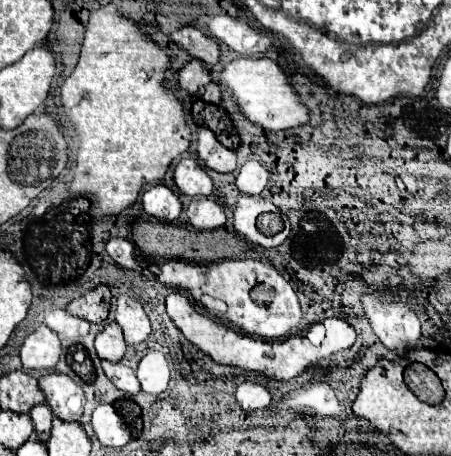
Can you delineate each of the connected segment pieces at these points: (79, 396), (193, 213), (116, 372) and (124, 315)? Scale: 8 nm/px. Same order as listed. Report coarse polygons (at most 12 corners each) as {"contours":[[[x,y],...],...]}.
{"contours":[[[46,373],[40,387],[54,415],[78,421],[82,387],[64,373]],[[208,197],[186,207],[198,231],[218,229],[226,223],[222,205]],[[102,361],[106,377],[126,393],[136,395],[136,371]],[[128,295],[118,297],[116,323],[128,345],[150,335],[144,307]]]}

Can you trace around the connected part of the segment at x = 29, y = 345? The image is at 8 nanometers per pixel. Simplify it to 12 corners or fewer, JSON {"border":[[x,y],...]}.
{"border":[[40,325],[22,343],[24,369],[54,369],[58,335]]}

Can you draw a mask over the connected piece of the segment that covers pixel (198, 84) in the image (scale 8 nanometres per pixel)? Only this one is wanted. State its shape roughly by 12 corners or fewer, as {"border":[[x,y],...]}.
{"border":[[204,61],[178,71],[178,85],[192,95],[210,91],[208,103],[222,101]]}

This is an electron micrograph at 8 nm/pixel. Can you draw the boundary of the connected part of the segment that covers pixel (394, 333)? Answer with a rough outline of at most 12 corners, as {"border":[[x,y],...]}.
{"border":[[360,299],[378,339],[392,351],[420,339],[420,321],[402,301]]}

